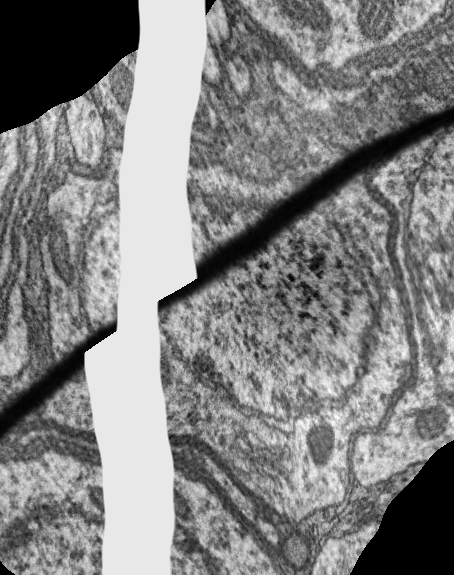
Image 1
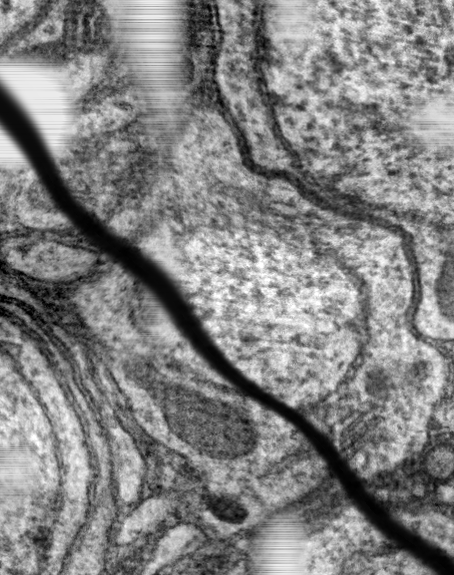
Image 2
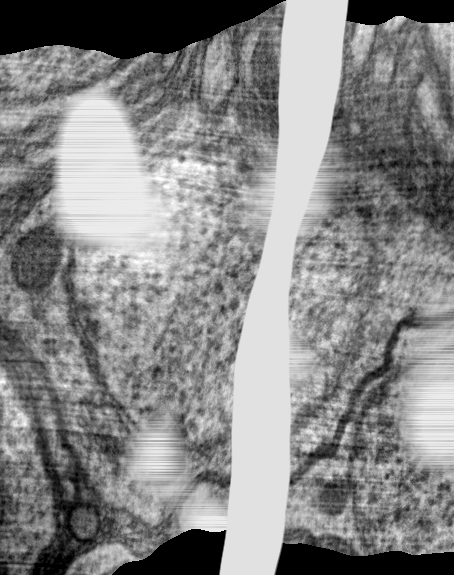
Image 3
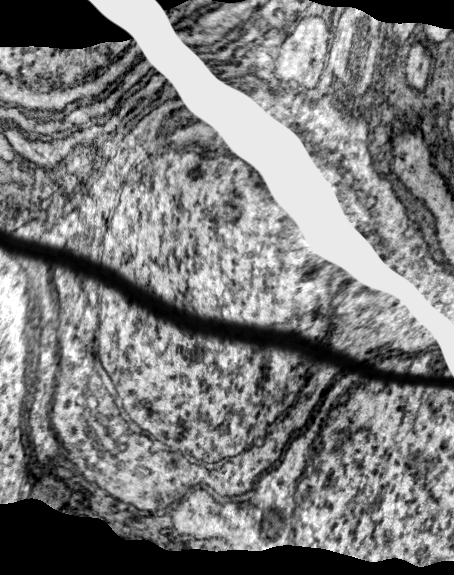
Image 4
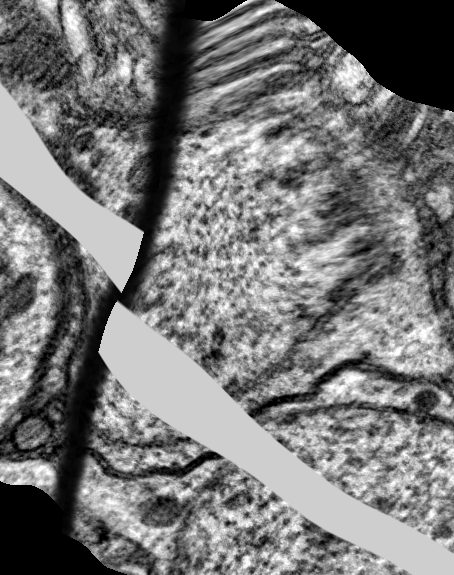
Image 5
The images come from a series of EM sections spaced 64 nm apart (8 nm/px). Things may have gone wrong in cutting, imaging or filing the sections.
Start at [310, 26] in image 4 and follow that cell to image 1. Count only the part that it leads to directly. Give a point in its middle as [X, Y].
[87, 130]

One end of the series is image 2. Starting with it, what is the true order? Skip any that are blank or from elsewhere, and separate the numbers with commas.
2, 1, 3, 5, 4

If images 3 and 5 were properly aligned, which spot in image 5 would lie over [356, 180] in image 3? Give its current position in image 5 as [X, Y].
[380, 212]

